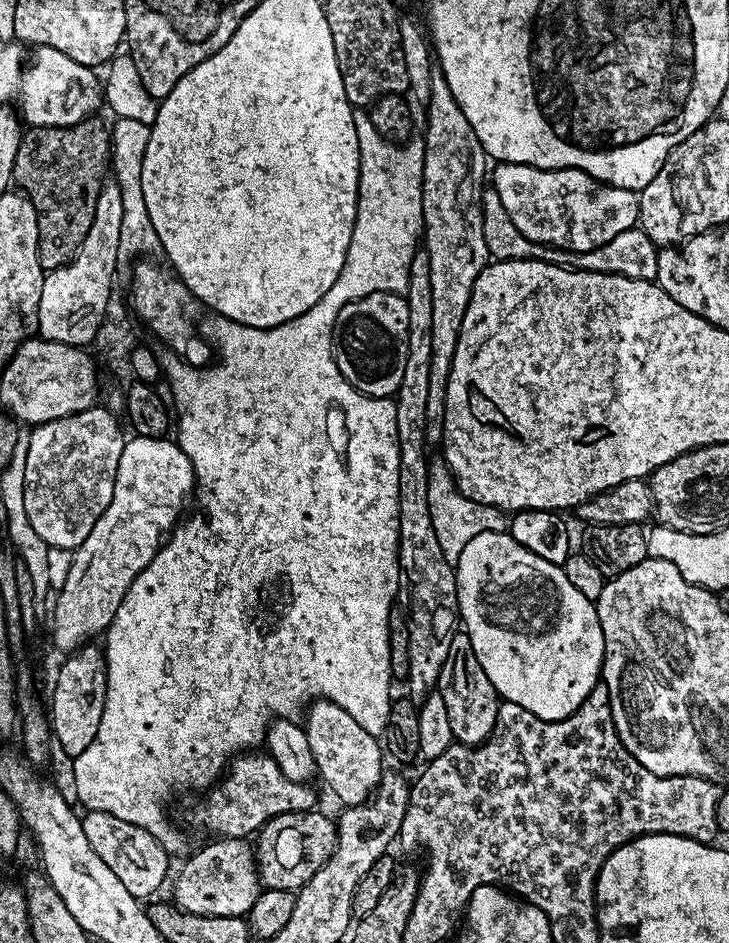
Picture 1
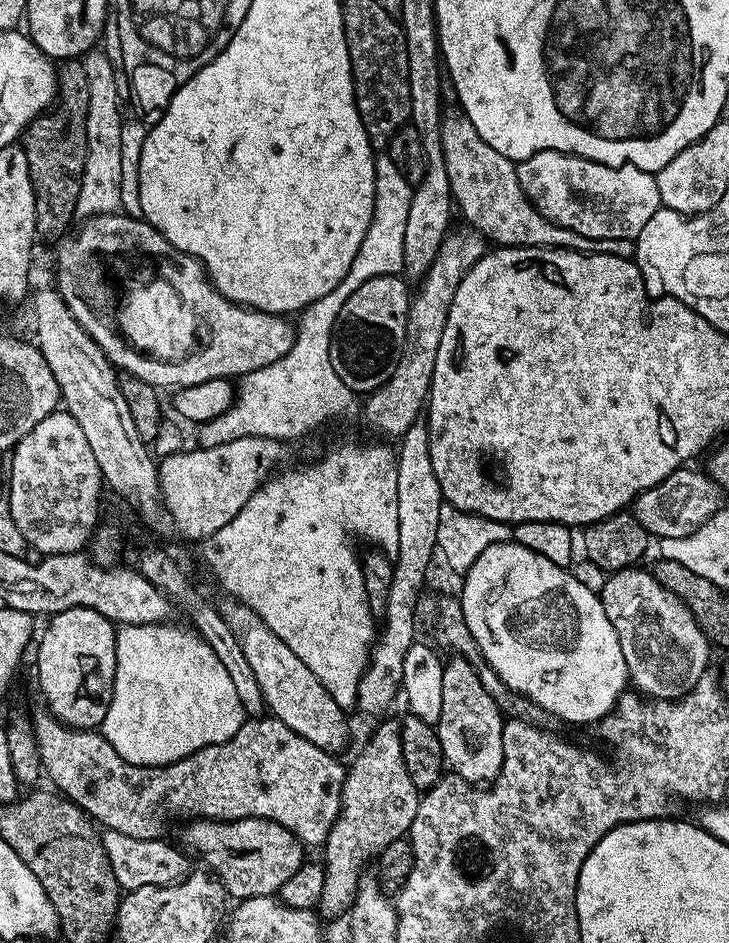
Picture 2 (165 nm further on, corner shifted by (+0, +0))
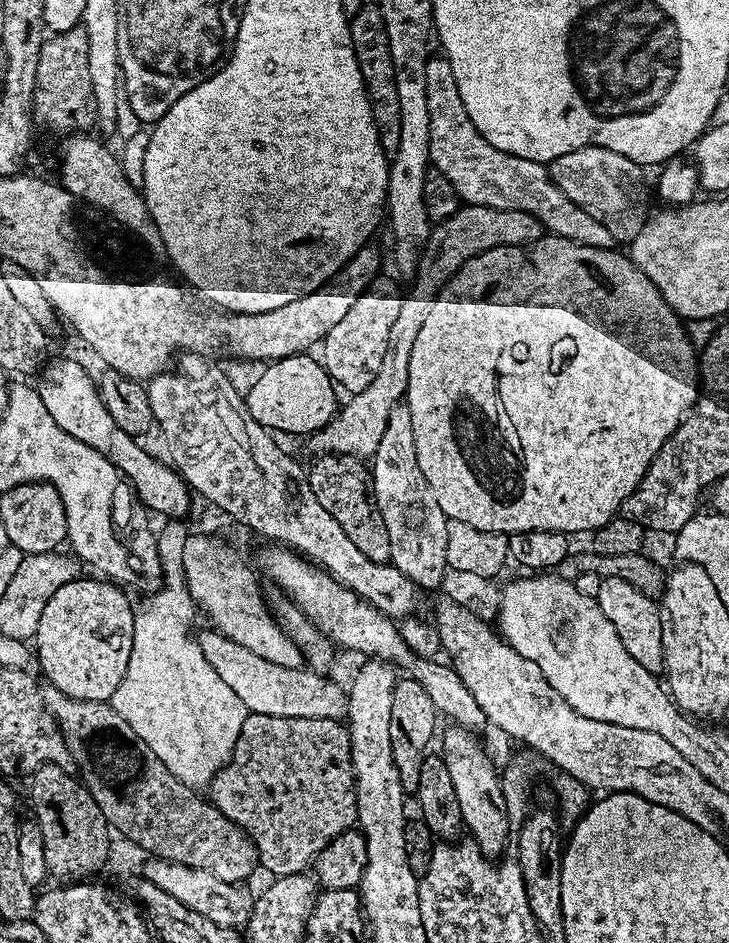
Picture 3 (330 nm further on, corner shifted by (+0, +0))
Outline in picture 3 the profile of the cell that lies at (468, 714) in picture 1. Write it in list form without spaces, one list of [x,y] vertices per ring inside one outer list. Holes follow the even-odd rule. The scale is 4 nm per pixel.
[[[459,726],[450,728],[444,736],[442,755],[446,762],[446,770],[450,770],[450,779],[454,782],[454,794],[458,794],[458,806],[464,819],[464,827],[467,835],[484,851],[485,856],[496,858],[496,855],[510,844],[510,817],[501,773],[498,768],[496,772],[475,731]]]

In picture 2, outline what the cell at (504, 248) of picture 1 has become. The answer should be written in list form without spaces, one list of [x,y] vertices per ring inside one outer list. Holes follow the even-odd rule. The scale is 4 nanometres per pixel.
[[[456,110],[456,113],[445,115],[444,120],[440,123],[440,133],[442,134],[442,150],[444,151],[444,161],[446,162],[446,174],[450,174],[450,190],[455,207],[469,220],[471,227],[486,237],[493,245],[503,246],[506,248],[568,248],[571,252],[605,252],[611,256],[631,257],[634,252],[634,244],[631,240],[591,240],[590,238],[582,238],[582,234],[574,234],[574,230],[566,230],[560,228],[556,224],[551,224],[546,218],[542,218],[542,214],[538,214],[538,210],[530,202],[530,198],[526,198],[526,194],[522,190],[522,186],[518,182],[518,174],[516,173],[516,164],[502,154],[498,154],[498,150],[494,150],[494,146],[490,146],[486,142],[482,142],[482,138],[478,134],[478,130],[474,130],[474,126],[470,122],[470,118],[465,116],[463,111]]]

